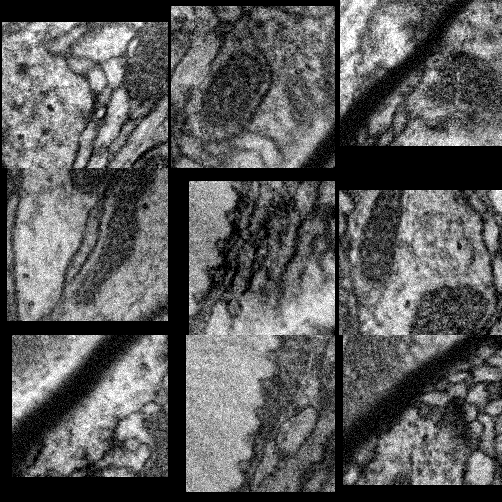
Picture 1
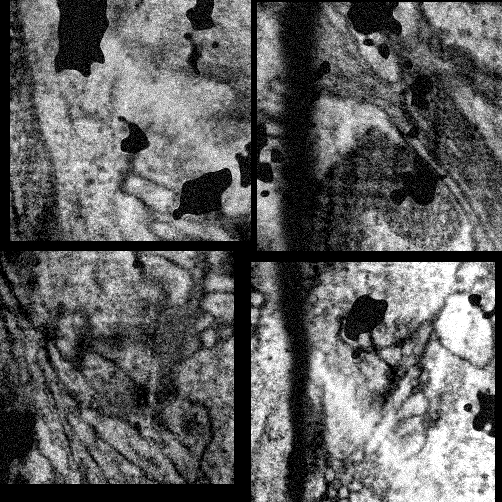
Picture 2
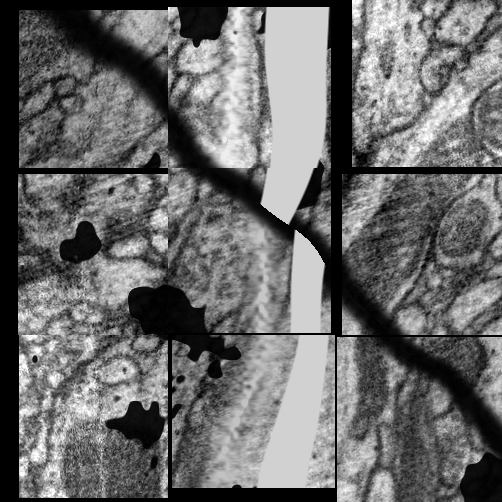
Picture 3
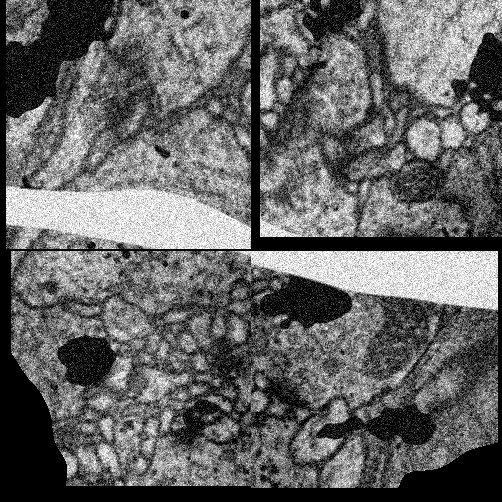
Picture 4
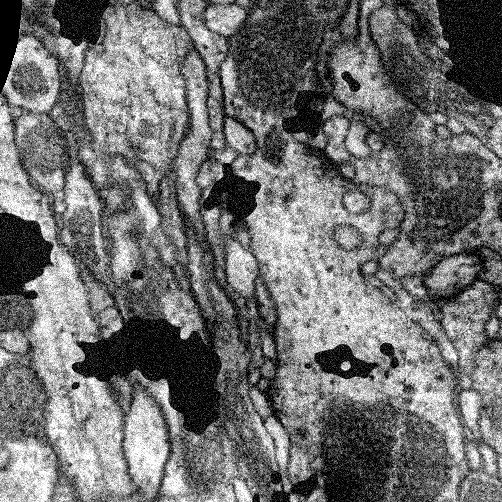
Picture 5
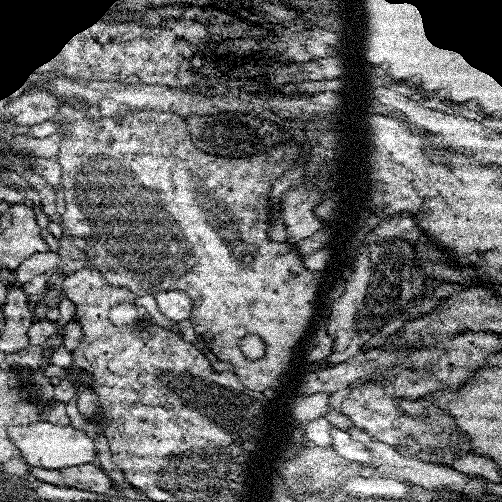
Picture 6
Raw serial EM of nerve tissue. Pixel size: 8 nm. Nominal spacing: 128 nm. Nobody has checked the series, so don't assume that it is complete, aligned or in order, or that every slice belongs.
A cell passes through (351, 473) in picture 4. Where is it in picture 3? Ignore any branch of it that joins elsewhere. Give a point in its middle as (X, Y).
(472, 221)

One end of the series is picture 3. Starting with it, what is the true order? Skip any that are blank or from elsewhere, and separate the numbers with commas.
3, 5, 1, 6, 2, 4

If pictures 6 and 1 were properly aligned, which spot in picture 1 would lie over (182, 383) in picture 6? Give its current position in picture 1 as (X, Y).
(383, 228)

